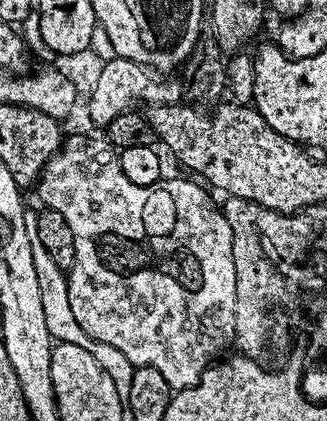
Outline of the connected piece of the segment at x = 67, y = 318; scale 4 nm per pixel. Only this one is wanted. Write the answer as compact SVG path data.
M32 235L31 245L33 246L33 266L37 266L37 283L41 286L41 307L45 309L45 326L49 326L52 341L60 344L73 342L77 346L89 350L89 354L93 354L93 358L97 358L97 362L101 362L105 374L109 374L109 378L113 378L113 386L117 386L117 394L121 394L125 398L129 394L129 386L133 386L133 374L136 367L121 354L121 350L113 350L113 346L105 346L105 342L97 342L93 338L89 338L89 334L85 334L85 330L81 330L77 318L73 318L73 309L69 307L68 273L59 268L57 262L53 262L53 258L49 258L45 246L41 246L41 238Z

